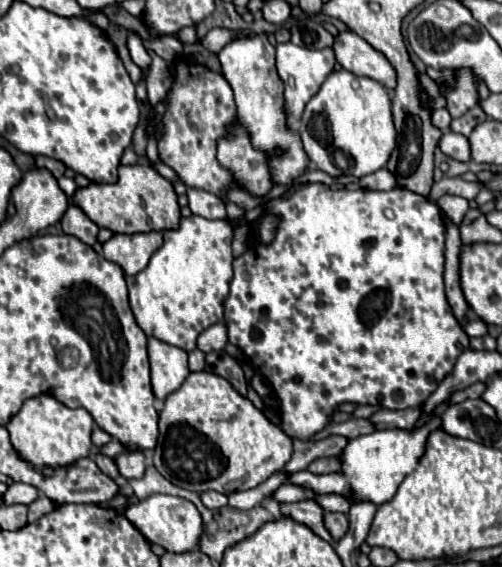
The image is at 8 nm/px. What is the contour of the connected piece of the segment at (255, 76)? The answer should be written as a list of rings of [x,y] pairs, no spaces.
[[[259,34],[259,36],[235,36],[217,56],[219,56],[219,62],[221,62],[223,76],[225,76],[225,80],[229,82],[229,86],[233,88],[239,122],[241,122],[241,124],[245,126],[245,130],[249,132],[251,142],[253,142],[255,148],[259,148],[259,150],[271,150],[271,148],[279,146],[279,148],[285,150],[285,154],[283,154],[281,158],[271,158],[269,164],[271,164],[271,174],[273,174],[275,184],[289,184],[295,176],[303,174],[303,172],[309,168],[309,158],[307,158],[307,154],[303,152],[303,146],[301,146],[301,140],[299,140],[297,132],[287,130],[287,126],[285,126],[283,82],[281,82],[281,78],[277,76],[277,70],[275,70],[275,46],[273,46],[273,44],[267,40],[267,36],[263,36],[263,34]]]

